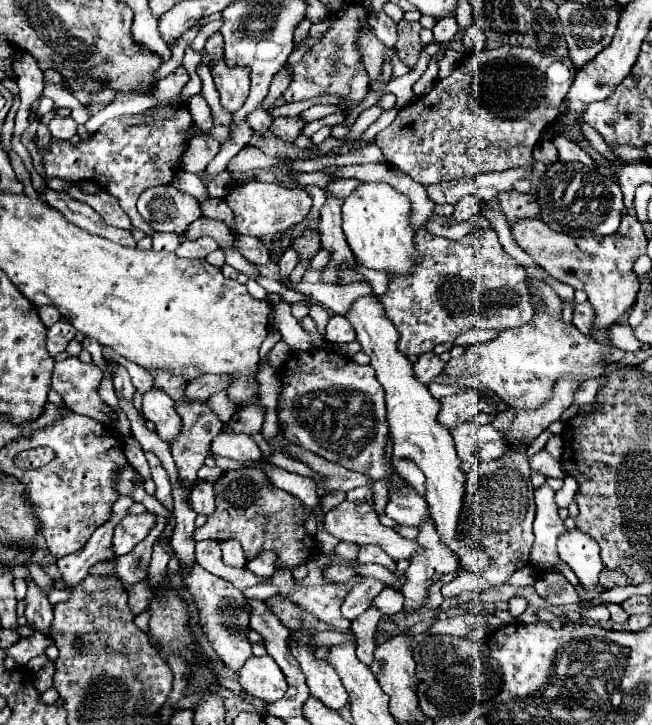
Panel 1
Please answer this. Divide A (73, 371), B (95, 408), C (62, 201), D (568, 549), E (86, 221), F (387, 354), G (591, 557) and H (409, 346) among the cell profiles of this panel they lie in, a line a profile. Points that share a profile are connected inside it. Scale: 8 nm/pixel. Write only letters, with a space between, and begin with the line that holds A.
A B
C E
D G
F
H

